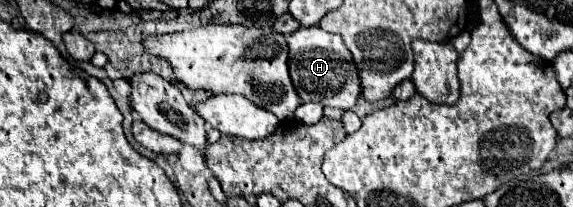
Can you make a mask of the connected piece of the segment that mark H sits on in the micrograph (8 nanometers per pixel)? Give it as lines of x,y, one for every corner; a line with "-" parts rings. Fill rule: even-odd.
317,26
299,28
287,38
287,46
289,76
301,102
319,102
341,110
355,106
359,98
359,78
355,74
355,64
351,64
351,52
347,52
339,34
323,32

